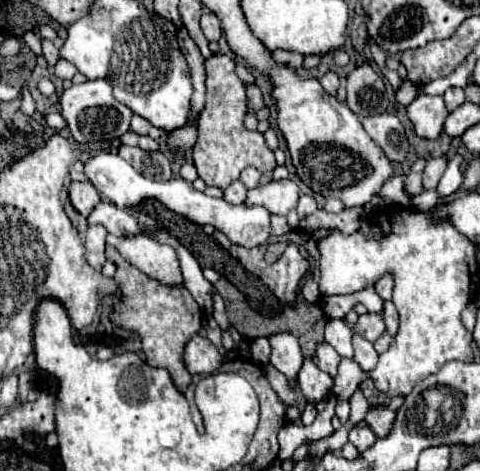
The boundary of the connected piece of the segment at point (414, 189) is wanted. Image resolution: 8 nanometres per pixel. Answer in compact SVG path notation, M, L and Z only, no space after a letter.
M417 160L409 172L405 174L405 192L407 196L419 196L423 192L423 184L421 184L421 174L423 174L423 166L425 166L425 160Z

